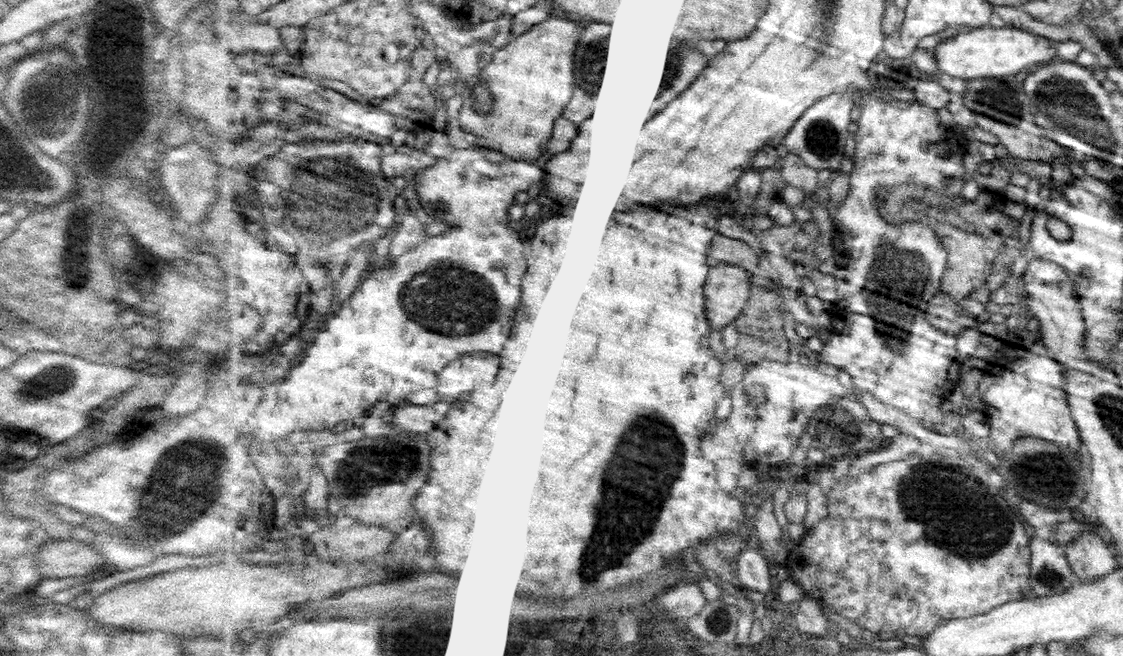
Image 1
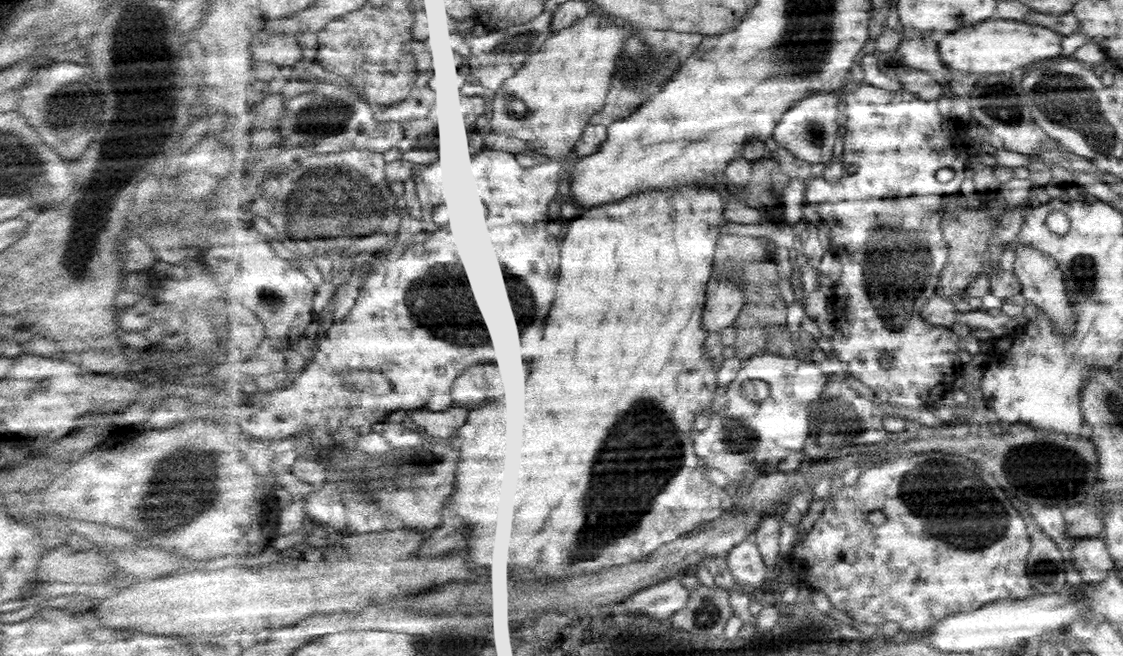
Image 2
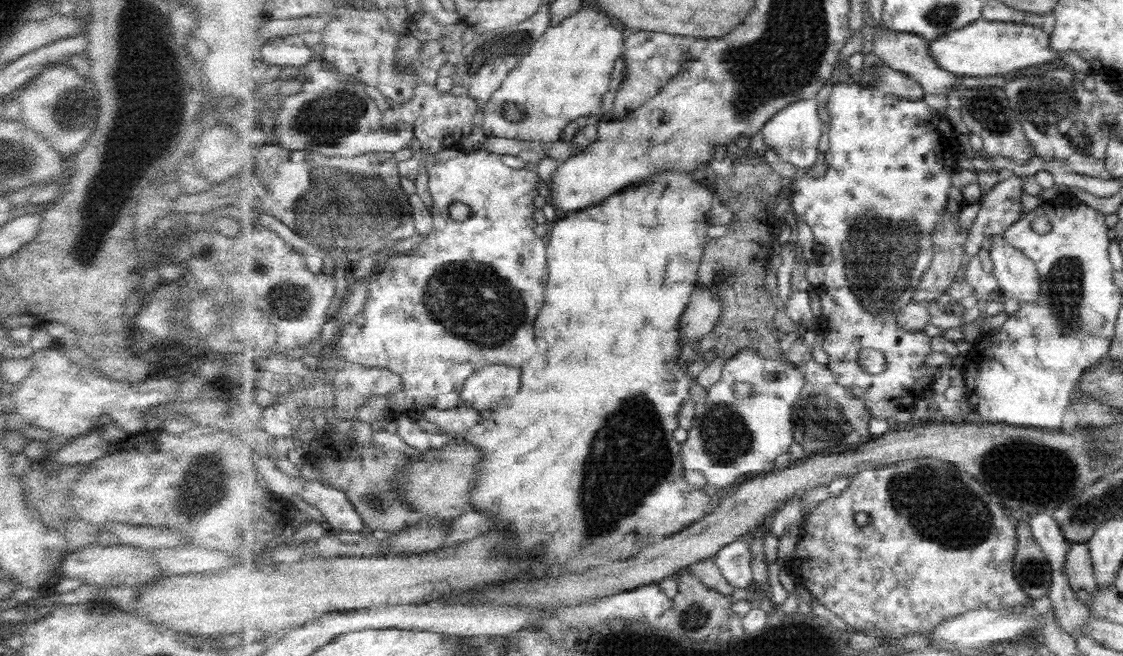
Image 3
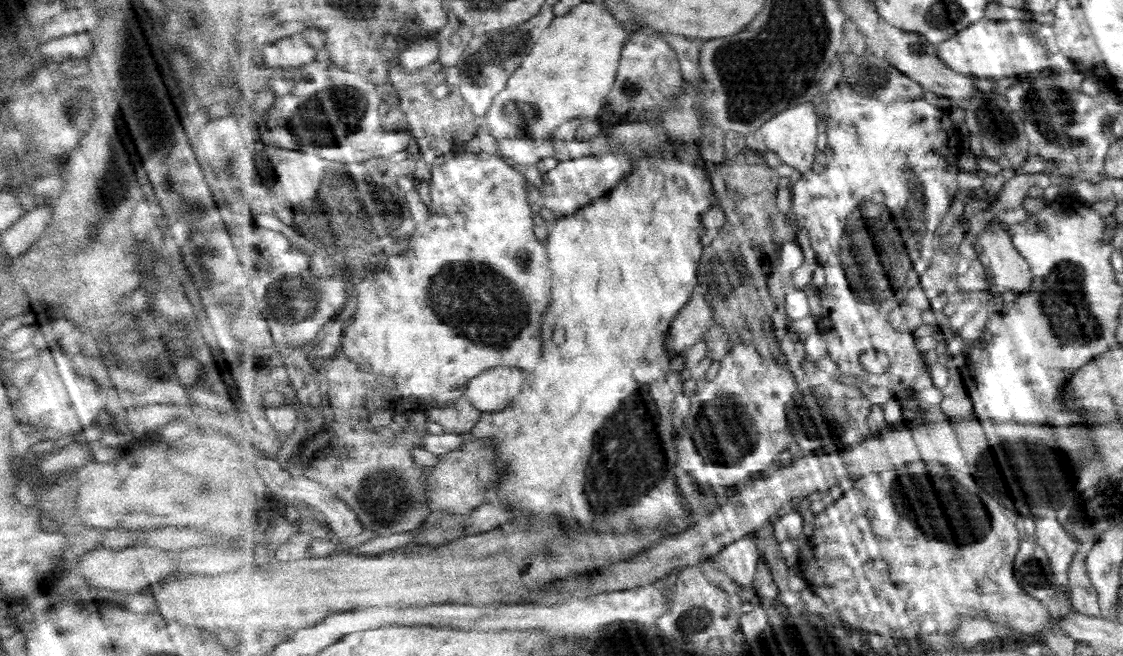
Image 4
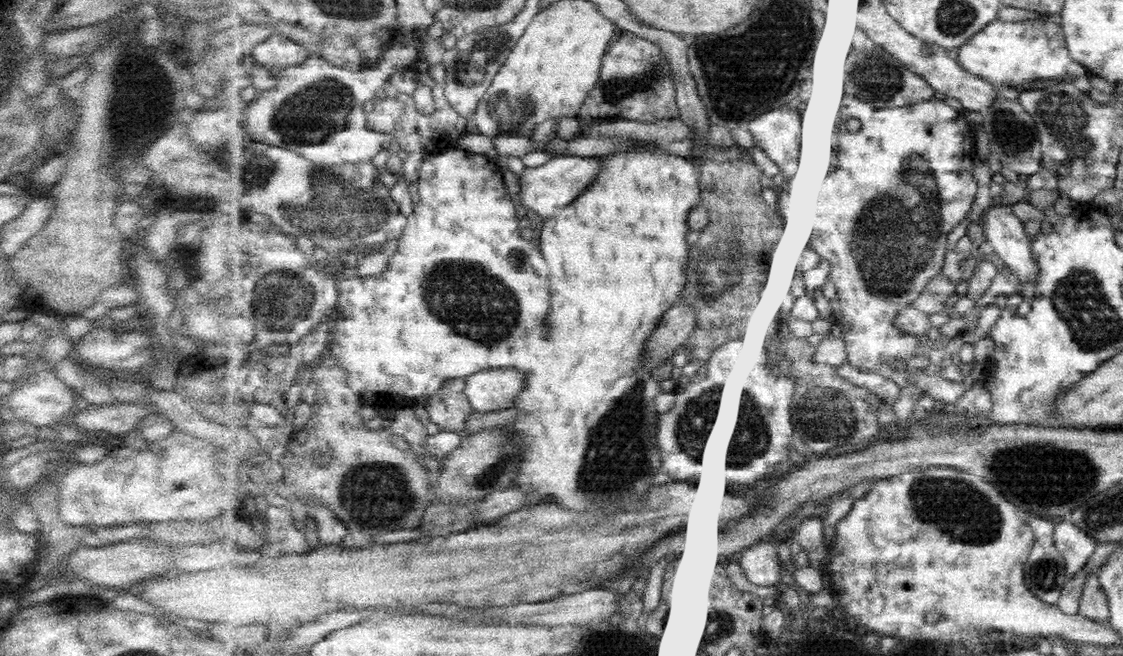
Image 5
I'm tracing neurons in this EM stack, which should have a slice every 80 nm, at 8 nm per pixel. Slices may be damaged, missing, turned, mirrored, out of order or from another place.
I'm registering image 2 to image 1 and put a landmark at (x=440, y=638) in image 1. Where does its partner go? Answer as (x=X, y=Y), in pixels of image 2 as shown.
(x=460, y=645)

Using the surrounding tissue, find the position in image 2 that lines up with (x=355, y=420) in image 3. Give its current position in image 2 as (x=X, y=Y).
(x=345, y=421)

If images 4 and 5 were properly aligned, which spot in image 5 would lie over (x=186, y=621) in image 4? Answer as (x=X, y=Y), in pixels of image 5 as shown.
(x=165, y=617)

